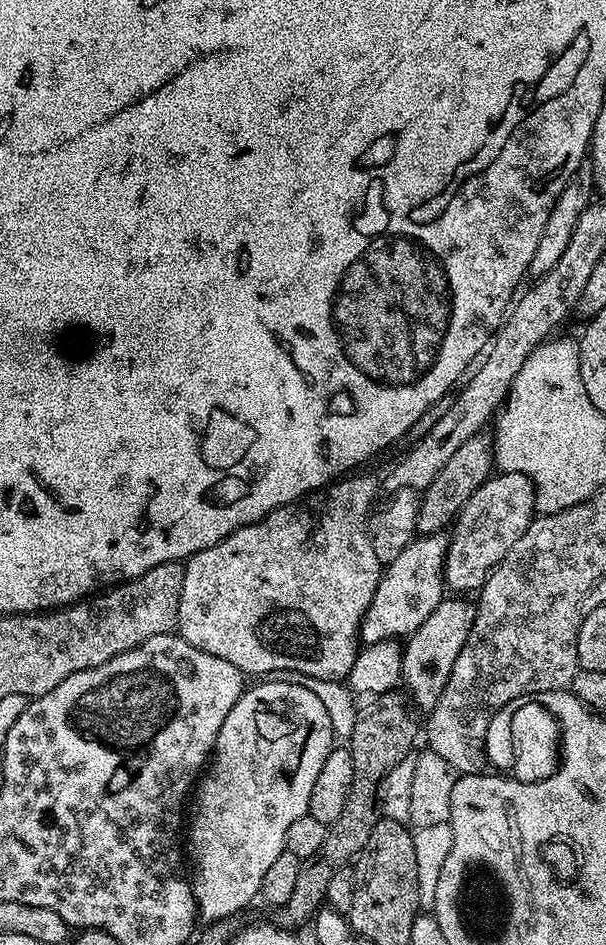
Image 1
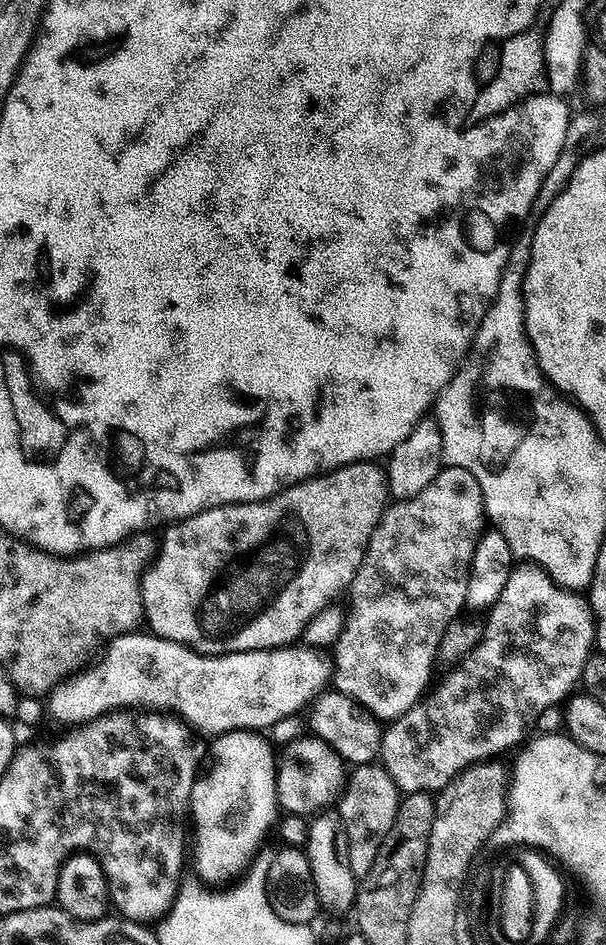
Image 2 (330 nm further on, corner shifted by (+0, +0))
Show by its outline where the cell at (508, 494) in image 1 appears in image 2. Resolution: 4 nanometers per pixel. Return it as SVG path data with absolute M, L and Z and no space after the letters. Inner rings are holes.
M447 466L441 467L440 472L434 480L421 493L415 494L412 498L389 503L388 507L384 510L384 516L378 522L378 526L366 546L366 554L362 558L362 566L358 566L358 574L354 581L356 613L353 616L351 613L347 617L342 634L336 639L334 645L336 660L334 656L334 667L330 672L330 680L334 685L335 691L357 700L367 712L372 713L381 722L391 722L398 719L402 714L406 714L406 710L410 710L421 700L430 688L428 678L432 674L432 664L434 665L434 661L436 660L438 642L442 638L446 626L450 626L452 621L461 615L460 608L463 609L465 607L464 599L466 598L466 586L468 585L468 569L472 566L476 543L479 542L485 528L486 513L482 490L478 486L478 478L474 478L474 474L470 474L470 470Z

